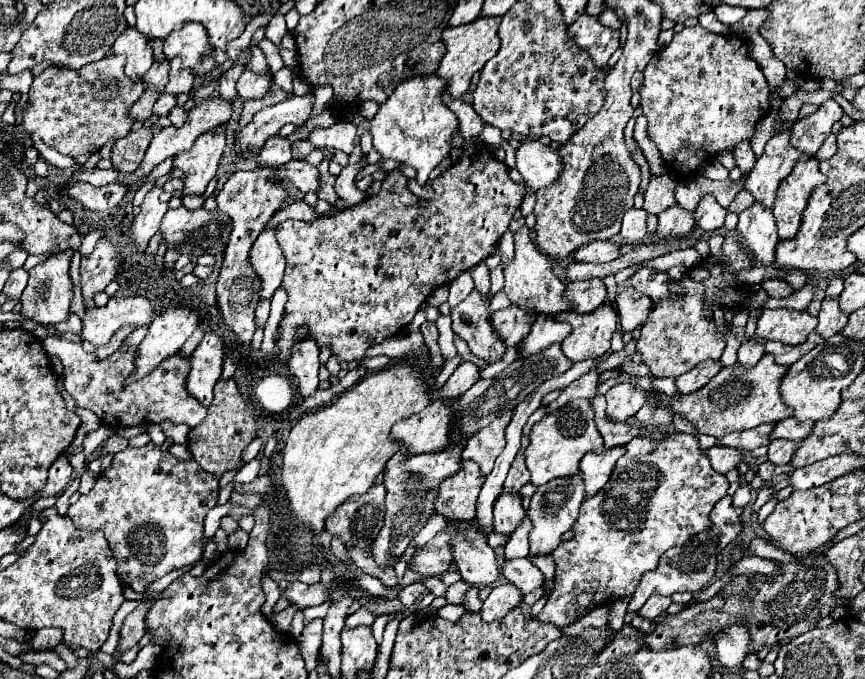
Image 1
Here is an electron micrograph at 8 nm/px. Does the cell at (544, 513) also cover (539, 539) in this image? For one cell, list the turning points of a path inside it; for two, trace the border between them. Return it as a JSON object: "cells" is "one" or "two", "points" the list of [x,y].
{"cells":"one","points":[[546,526]]}

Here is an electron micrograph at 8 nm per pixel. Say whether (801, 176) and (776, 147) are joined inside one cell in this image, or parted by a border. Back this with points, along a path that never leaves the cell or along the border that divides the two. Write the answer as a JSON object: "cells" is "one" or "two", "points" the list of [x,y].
{"cells":"two","points":[[772,210],[776,200],[776,191],[780,183],[783,183],[783,180],[792,174],[796,163],[799,163],[801,160],[805,161],[807,158]]}

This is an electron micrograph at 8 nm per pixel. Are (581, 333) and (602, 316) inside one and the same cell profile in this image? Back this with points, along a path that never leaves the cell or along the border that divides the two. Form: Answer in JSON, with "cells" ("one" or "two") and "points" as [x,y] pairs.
{"cells":"one","points":[[592,324]]}

